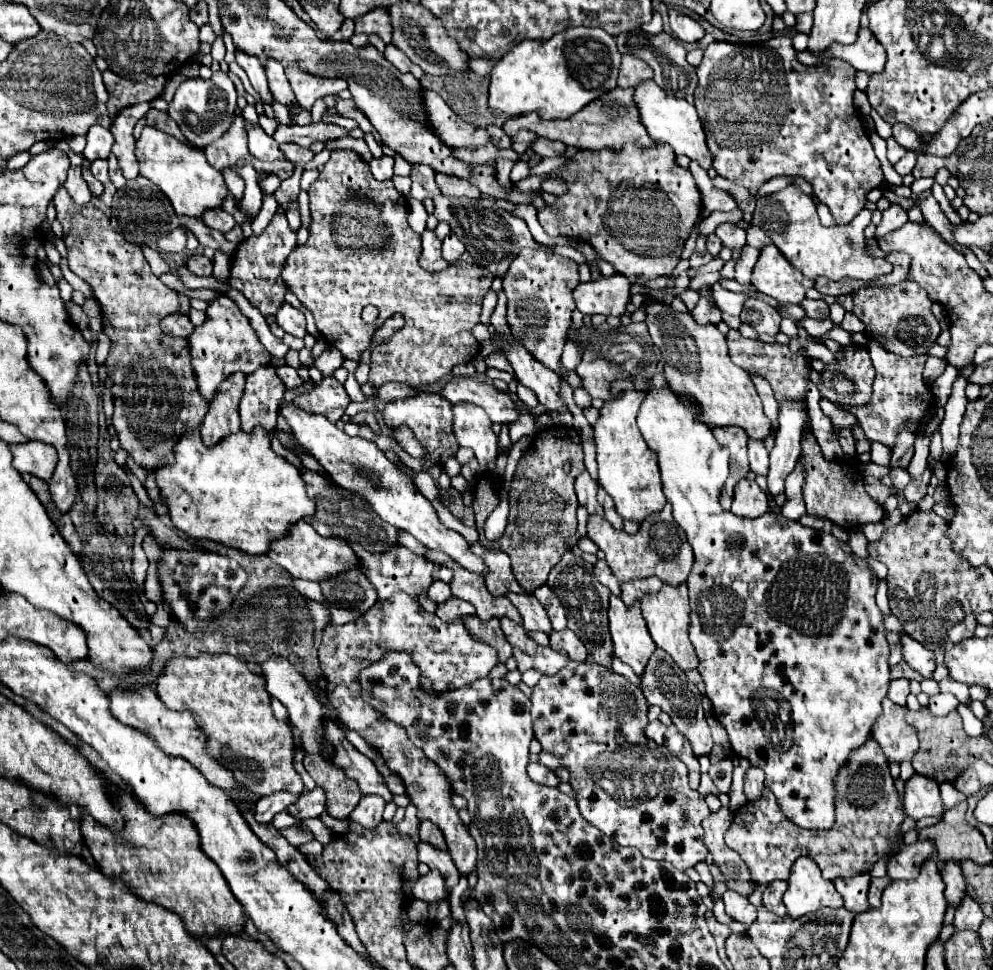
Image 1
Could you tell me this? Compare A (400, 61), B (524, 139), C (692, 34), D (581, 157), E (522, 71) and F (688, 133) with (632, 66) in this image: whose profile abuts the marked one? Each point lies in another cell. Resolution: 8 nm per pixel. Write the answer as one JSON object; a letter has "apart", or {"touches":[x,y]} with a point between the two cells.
{"A":"apart","B":"apart","C":"apart","D":"apart","E":{"touches":[618,70]},"F":{"touches":[642,81]}}

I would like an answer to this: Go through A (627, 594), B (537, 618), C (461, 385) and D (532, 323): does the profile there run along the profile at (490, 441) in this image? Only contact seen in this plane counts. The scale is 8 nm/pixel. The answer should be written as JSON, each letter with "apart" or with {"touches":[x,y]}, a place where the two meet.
{"A":"apart","B":"apart","C":{"touches":[476,405]},"D":"apart"}

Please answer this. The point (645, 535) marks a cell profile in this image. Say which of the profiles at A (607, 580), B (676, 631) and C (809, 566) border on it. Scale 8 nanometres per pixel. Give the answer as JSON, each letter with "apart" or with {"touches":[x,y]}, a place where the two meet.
{"A":{"touches":[611,571]},"B":{"touches":[674,584]},"C":{"touches":[685,536]}}

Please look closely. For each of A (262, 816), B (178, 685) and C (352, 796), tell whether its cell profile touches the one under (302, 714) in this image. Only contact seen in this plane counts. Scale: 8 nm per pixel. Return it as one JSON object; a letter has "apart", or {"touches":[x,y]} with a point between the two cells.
{"A":"apart","B":{"touches":[265,687]},"C":{"touches":[317,753]}}

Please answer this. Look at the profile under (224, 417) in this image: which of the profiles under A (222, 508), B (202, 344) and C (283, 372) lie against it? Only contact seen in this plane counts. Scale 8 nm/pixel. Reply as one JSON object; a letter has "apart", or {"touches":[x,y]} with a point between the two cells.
{"A":{"touches":[217,441]},"B":{"touches":[225,380]},"C":"apart"}

